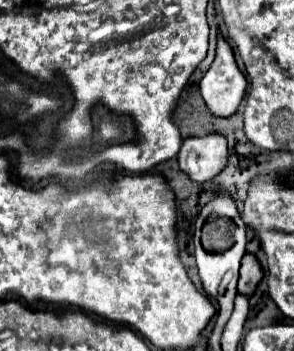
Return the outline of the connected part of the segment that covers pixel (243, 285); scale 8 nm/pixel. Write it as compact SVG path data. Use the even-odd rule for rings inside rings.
M246 253L246 255L242 257L242 265L240 265L238 293L252 295L262 277L264 277L264 271L262 271L262 267L260 267L260 263L258 263L258 257L252 255L252 253Z

